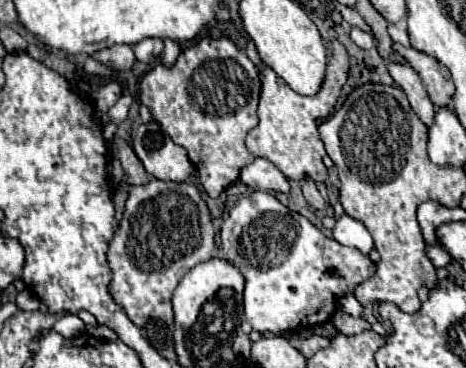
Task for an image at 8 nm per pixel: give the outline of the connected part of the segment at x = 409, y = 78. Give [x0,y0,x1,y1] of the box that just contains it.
[387,62,435,126]

